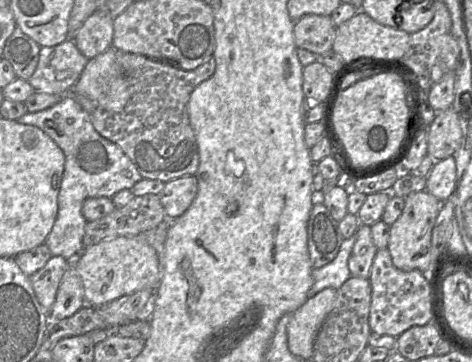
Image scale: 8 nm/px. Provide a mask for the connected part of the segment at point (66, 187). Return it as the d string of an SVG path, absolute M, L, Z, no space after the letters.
M74 93L63 94L64 97L54 106L39 112L27 112L17 121L21 124L33 125L47 133L63 150L65 155L65 167L62 183L58 194L58 214L51 232L46 238L45 244L53 256L62 256L73 263L84 250L83 237L87 221L82 214L83 203L91 197L112 198L117 192L123 189L131 189L142 178L129 157L115 143L101 136L91 123L88 114L75 100Z

